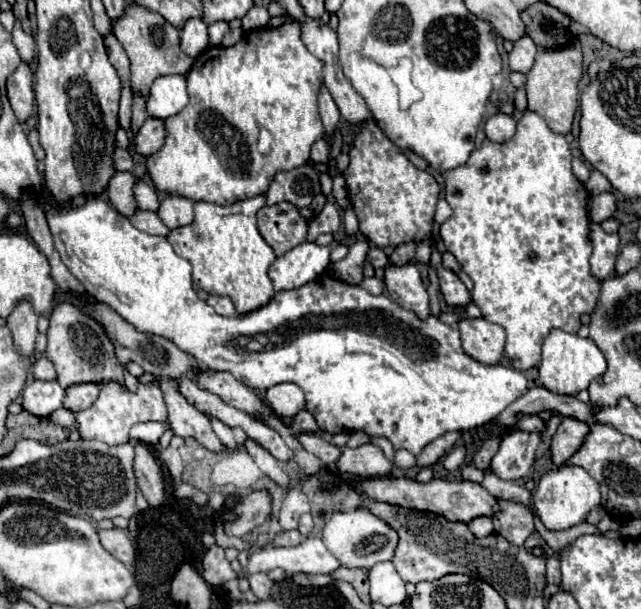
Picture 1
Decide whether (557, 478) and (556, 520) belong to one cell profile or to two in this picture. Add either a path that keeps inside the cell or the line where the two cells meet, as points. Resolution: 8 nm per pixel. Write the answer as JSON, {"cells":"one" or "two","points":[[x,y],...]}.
{"cells":"one","points":[[557,499]]}

